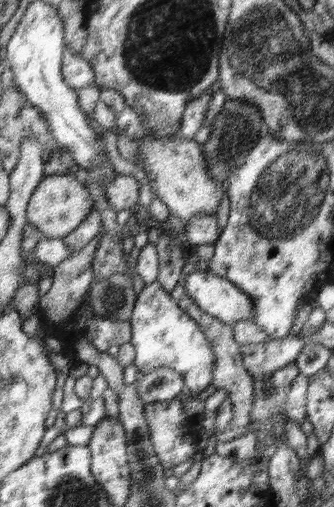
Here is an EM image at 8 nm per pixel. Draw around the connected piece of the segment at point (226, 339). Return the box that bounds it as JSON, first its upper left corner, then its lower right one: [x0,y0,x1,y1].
[170,283,256,441]

